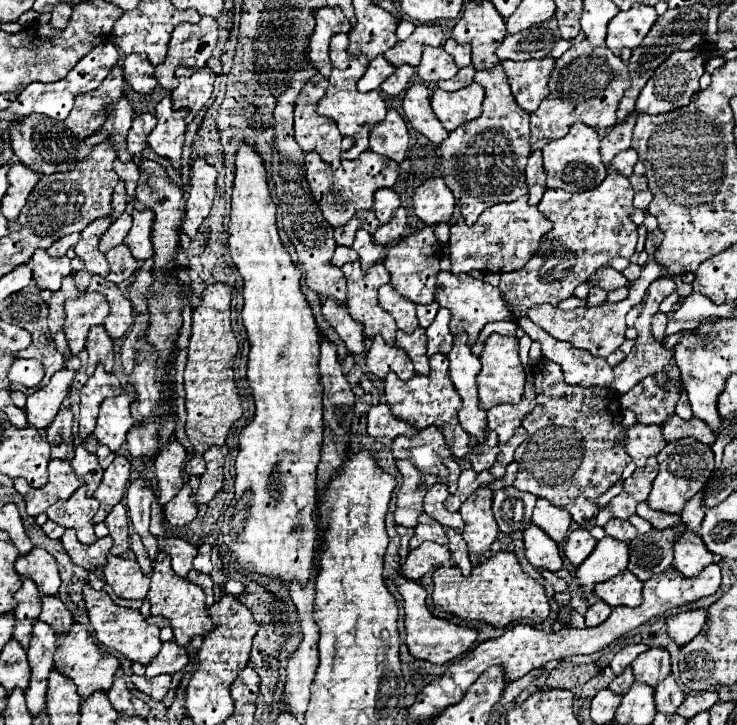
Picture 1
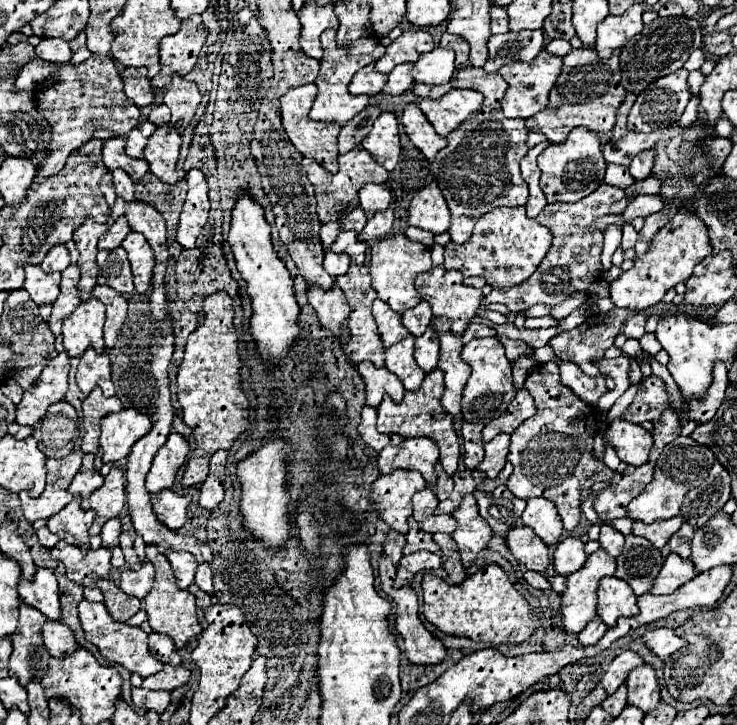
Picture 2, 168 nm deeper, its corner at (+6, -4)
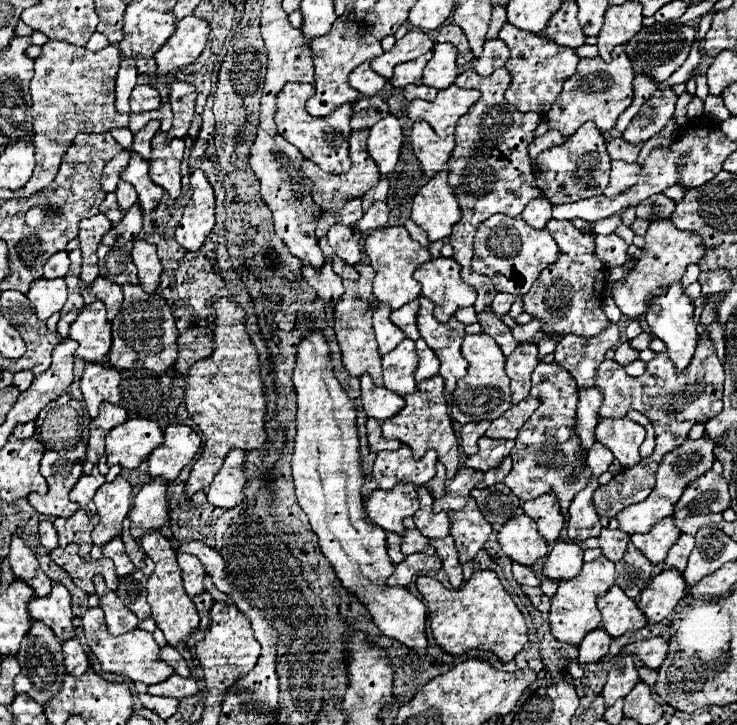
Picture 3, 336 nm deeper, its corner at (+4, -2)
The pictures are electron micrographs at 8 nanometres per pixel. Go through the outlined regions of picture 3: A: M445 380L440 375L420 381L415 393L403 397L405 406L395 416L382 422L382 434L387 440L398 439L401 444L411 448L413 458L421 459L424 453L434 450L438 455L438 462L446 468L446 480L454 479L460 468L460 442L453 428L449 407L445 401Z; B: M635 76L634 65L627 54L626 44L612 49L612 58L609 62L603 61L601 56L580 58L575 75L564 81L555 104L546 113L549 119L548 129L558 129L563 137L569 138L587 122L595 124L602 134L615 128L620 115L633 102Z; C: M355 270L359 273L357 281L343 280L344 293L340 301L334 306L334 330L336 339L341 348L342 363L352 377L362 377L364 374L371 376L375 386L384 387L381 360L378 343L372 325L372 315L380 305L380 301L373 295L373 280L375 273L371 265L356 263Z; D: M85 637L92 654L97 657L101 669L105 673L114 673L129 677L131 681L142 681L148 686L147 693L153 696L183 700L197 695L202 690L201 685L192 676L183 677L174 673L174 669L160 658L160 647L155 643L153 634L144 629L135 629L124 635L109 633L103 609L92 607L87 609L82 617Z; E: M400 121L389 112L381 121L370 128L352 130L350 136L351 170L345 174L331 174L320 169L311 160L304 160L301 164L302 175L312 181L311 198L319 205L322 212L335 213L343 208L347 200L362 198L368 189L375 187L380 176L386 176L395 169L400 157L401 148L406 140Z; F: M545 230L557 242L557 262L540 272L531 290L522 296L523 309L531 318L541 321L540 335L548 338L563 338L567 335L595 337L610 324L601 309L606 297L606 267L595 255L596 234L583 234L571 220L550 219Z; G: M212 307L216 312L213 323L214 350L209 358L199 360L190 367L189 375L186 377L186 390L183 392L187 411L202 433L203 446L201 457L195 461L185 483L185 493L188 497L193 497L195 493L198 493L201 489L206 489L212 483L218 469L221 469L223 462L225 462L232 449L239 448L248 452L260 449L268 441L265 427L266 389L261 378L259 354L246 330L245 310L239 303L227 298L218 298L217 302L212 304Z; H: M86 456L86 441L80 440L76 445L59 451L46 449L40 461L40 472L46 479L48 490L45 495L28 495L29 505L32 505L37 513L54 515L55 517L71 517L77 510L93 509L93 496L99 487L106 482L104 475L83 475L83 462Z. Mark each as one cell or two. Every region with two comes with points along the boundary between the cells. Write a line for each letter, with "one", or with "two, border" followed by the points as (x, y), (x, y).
A: one
B: one
C: one
D: two, border (174, 674), (171, 674), (161, 682), (147, 685)
E: two, border (370, 128), (366, 140), (367, 151), (370, 158), (376, 164), (380, 175)
F: one
G: one
H: two, border (82, 474), (69, 491), (69, 497), (80, 507)

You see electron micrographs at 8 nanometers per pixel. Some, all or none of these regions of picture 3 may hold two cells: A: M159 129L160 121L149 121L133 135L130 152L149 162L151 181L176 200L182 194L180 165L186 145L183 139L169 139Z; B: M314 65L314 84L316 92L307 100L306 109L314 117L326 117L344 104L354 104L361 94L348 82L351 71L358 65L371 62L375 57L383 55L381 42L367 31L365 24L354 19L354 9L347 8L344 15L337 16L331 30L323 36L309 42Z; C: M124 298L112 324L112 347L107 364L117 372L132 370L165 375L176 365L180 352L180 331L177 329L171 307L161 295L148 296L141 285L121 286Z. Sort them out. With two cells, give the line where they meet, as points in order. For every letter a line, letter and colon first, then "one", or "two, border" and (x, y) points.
A: two, border (158, 131), (150, 140), (151, 156), (148, 161)
B: one
C: one

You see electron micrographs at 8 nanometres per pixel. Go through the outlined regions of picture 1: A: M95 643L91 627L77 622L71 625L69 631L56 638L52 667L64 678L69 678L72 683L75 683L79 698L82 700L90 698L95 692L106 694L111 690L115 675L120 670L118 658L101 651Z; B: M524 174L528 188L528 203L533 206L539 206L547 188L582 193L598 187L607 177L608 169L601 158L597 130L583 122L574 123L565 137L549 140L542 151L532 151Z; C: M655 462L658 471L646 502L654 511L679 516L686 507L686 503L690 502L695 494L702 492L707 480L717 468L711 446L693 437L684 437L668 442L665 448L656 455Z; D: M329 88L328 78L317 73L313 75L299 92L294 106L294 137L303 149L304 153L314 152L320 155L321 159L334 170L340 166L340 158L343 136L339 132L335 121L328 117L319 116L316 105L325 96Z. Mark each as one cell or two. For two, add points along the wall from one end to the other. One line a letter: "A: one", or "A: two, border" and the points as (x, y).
A: one
B: two, border (542, 151), (541, 158), (545, 173), (545, 184), (548, 187)
C: one
D: one

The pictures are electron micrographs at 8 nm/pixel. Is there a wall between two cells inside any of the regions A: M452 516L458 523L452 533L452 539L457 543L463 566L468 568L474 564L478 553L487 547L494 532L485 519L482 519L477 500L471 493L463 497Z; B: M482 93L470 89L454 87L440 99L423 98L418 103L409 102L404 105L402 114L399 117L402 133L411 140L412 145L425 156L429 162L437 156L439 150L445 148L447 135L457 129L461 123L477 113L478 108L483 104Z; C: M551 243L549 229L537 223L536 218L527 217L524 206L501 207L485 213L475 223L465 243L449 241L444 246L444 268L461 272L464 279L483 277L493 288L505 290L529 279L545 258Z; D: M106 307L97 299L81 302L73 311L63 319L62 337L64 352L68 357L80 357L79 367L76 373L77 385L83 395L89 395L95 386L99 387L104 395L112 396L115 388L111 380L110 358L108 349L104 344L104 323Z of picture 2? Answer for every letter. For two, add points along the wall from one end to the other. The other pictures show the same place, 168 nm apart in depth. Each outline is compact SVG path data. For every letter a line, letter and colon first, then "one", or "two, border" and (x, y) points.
A: one
B: two, border (418, 104), (418, 107), (433, 129), (445, 138)
C: one
D: two, border (105, 349), (96, 350), (90, 346), (80, 357)

